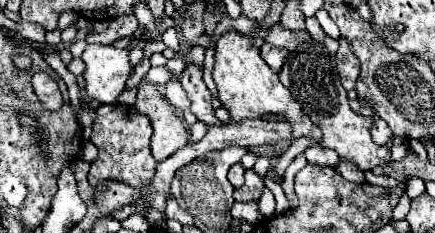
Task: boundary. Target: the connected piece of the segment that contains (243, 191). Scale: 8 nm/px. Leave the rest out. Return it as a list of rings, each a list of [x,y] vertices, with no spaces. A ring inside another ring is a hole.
[[[246,169],[246,183],[236,189],[234,199],[236,201],[258,201],[264,189],[264,177],[258,175],[254,169]]]

